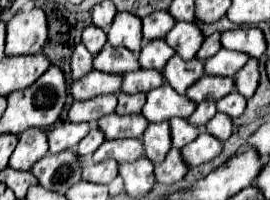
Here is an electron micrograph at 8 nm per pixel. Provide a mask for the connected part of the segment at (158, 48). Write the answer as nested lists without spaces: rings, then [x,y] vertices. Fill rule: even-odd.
[[[164,39],[148,41],[148,43],[144,43],[144,47],[138,55],[138,63],[140,63],[140,69],[162,71],[172,55],[174,55],[174,51],[172,51],[172,47],[168,47],[164,43]]]

